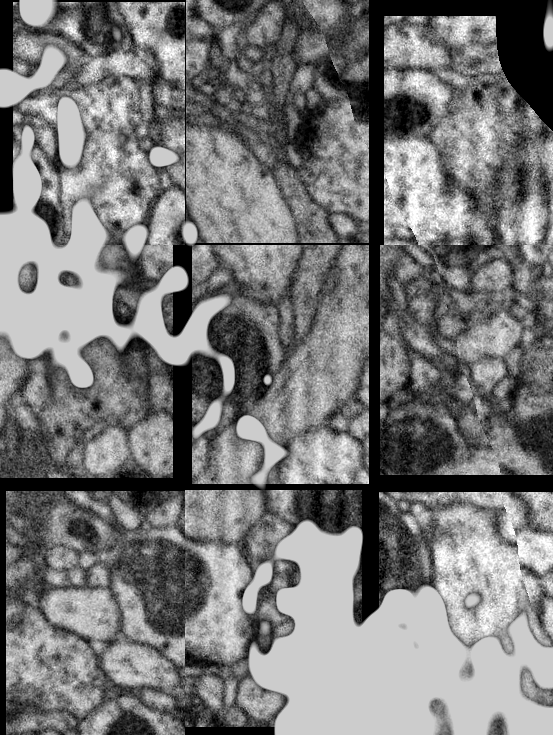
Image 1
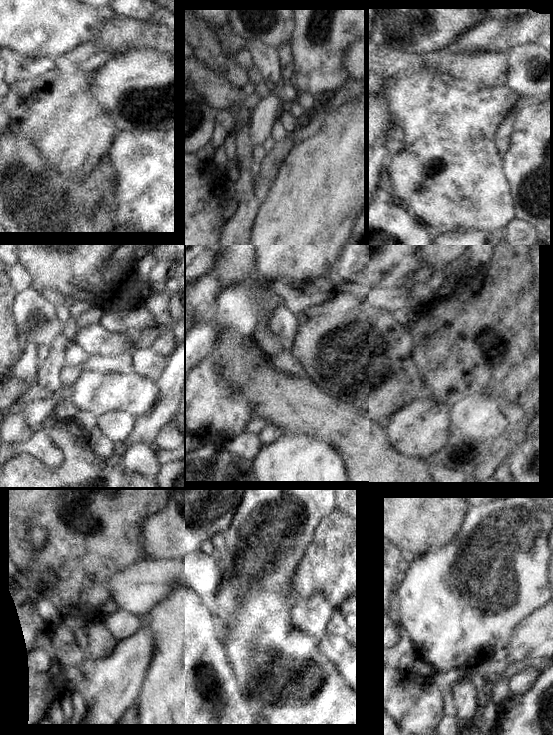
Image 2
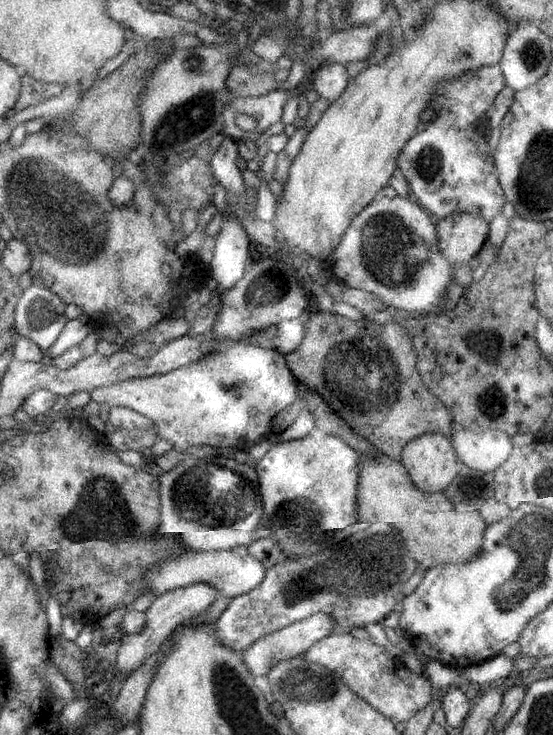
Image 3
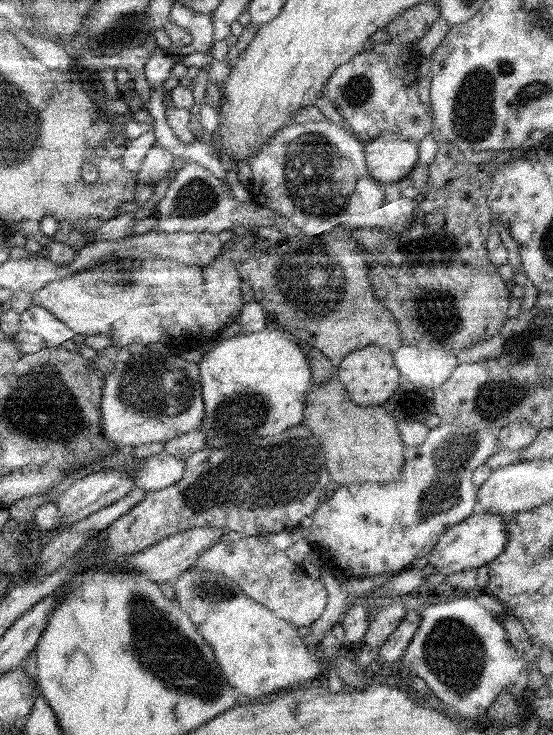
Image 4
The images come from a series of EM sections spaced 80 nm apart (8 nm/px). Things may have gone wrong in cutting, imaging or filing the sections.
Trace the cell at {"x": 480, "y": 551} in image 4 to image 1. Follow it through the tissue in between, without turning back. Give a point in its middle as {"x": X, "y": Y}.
{"x": 128, "y": 665}

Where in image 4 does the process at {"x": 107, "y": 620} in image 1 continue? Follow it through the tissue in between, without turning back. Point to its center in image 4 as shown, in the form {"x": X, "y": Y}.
{"x": 525, "y": 485}

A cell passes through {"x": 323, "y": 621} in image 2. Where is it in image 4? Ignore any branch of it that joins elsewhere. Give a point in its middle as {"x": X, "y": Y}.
{"x": 165, "y": 560}

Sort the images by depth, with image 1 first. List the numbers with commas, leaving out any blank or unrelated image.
1, 2, 3, 4

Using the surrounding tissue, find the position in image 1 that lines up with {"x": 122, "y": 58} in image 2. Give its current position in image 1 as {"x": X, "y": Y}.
{"x": 403, "y": 72}

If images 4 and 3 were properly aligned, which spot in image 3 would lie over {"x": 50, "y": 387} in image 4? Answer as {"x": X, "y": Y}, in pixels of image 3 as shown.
{"x": 111, "y": 500}

